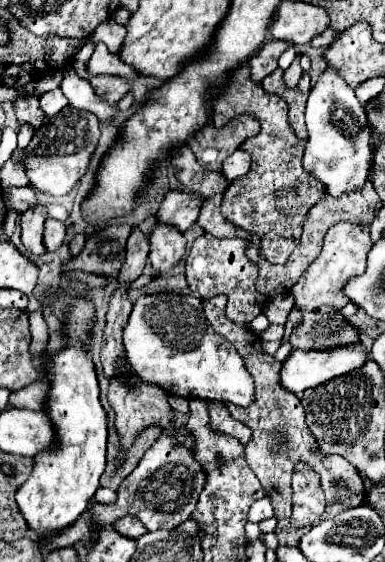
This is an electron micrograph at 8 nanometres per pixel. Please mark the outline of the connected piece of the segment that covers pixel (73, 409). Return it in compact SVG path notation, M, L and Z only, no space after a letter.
M76 300L72 304L72 308L68 310L68 324L64 326L64 334L70 340L68 348L56 352L52 358L46 358L48 384L50 384L46 412L48 412L50 420L54 422L60 446L56 450L50 450L46 454L38 454L38 458L34 458L34 470L16 494L18 508L20 508L28 528L34 530L40 540L62 532L64 528L72 526L84 514L84 510L90 504L90 498L100 488L98 480L100 480L100 476L104 472L104 466L106 466L106 436L108 436L106 412L100 404L100 390L98 390L94 364L90 360L88 350L84 348L84 340L90 336L92 326L94 326L94 306L92 306L92 302Z

